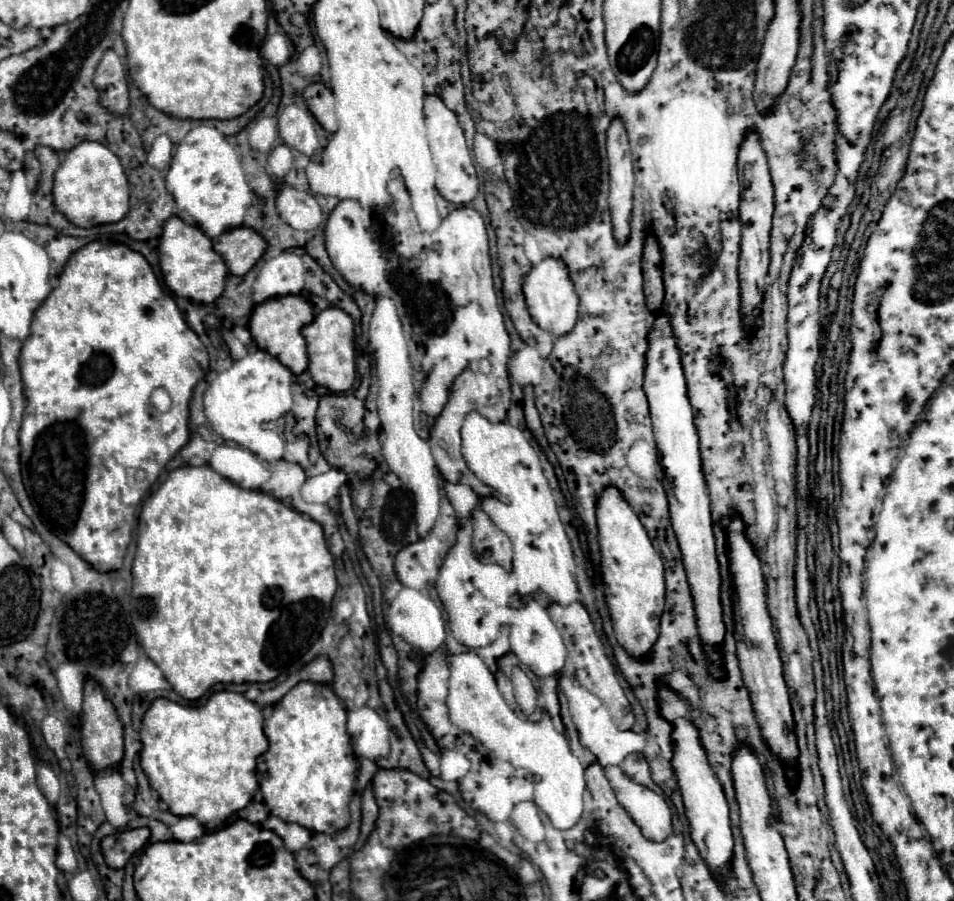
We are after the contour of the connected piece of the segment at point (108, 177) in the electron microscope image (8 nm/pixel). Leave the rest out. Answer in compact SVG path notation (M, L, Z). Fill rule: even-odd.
M86 142L72 148L66 160L54 174L54 204L72 222L82 228L112 224L128 214L130 188L124 168L116 154L112 154L104 144Z

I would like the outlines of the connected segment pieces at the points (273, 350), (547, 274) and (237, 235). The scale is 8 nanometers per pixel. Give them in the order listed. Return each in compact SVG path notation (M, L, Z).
M302 294L298 296L278 296L264 300L262 304L256 304L248 330L258 344L258 348L270 352L272 356L278 356L282 364L286 364L294 374L302 374L308 366L308 356L306 356L306 340L302 336L302 328L314 320L314 308L310 300Z
M544 258L532 266L532 270L522 278L522 292L528 304L528 312L532 320L542 328L552 332L554 336L562 336L570 332L576 324L578 316L578 294L570 280L570 272L564 260Z
M246 226L232 228L212 242L214 250L224 258L228 270L236 276L244 276L266 250L266 240L256 230Z

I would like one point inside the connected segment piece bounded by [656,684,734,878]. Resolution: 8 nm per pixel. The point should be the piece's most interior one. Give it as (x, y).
(706, 808)

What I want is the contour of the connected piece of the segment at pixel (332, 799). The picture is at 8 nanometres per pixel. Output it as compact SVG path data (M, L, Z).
M300 682L296 684L276 706L272 716L264 722L264 734L270 742L266 754L258 758L260 790L264 804L272 816L278 816L286 822L296 822L310 832L334 834L348 826L350 812L348 804L354 794L354 780L358 772L358 758L352 750L350 736L346 732L346 708L340 704L338 696L328 684Z

